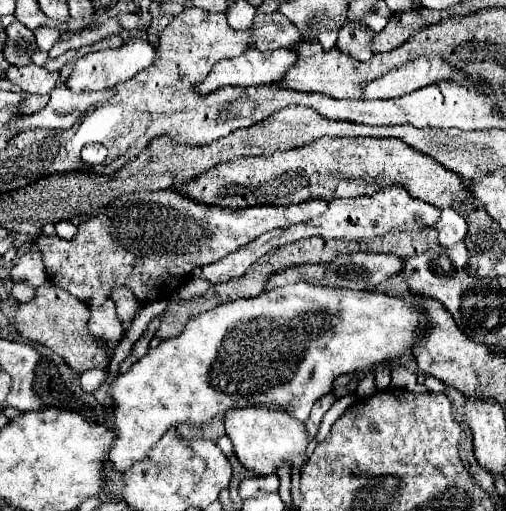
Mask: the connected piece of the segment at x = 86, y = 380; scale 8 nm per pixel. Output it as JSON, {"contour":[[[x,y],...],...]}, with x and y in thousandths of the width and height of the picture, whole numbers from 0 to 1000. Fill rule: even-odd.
{"contour":[[[176,722],[176,726],[168,726],[160,734],[160,757],[164,757],[164,765],[184,769],[208,742],[211,742],[211,726],[204,726],[204,722]]]}

